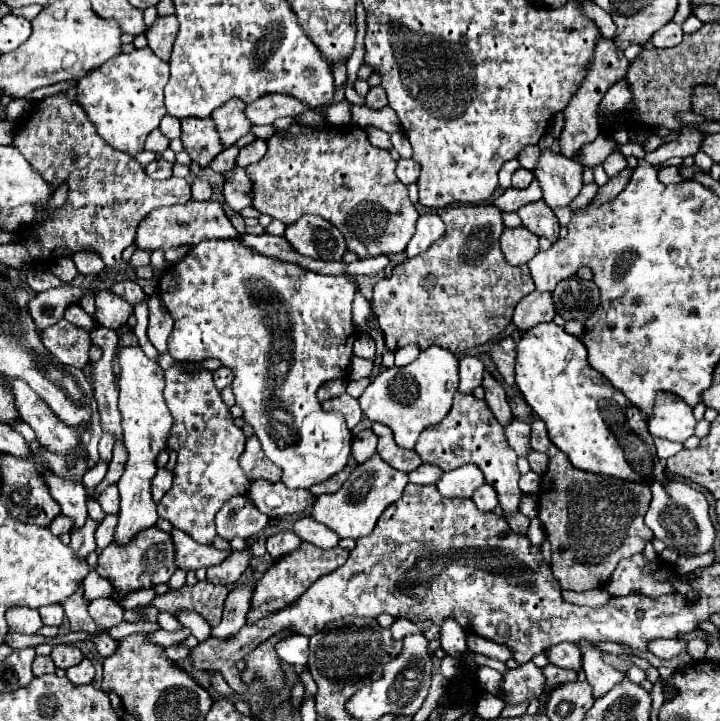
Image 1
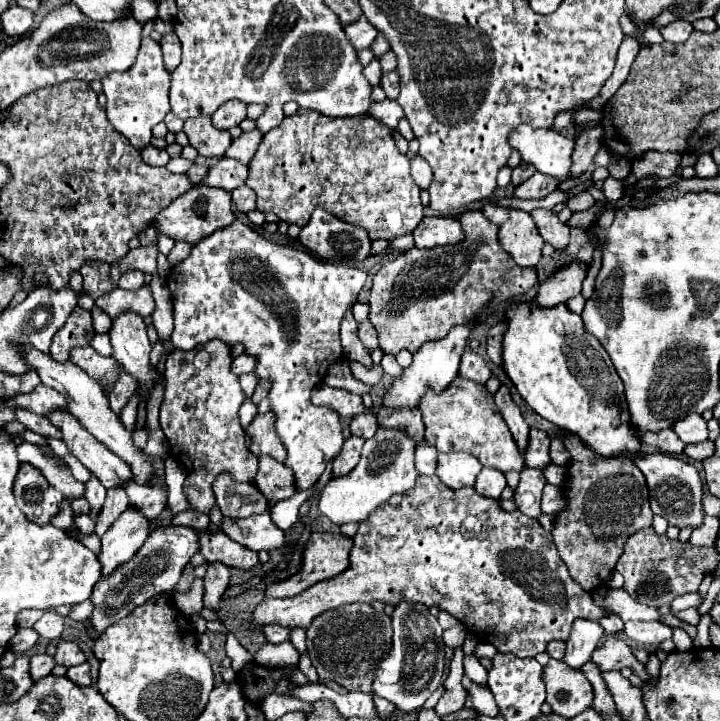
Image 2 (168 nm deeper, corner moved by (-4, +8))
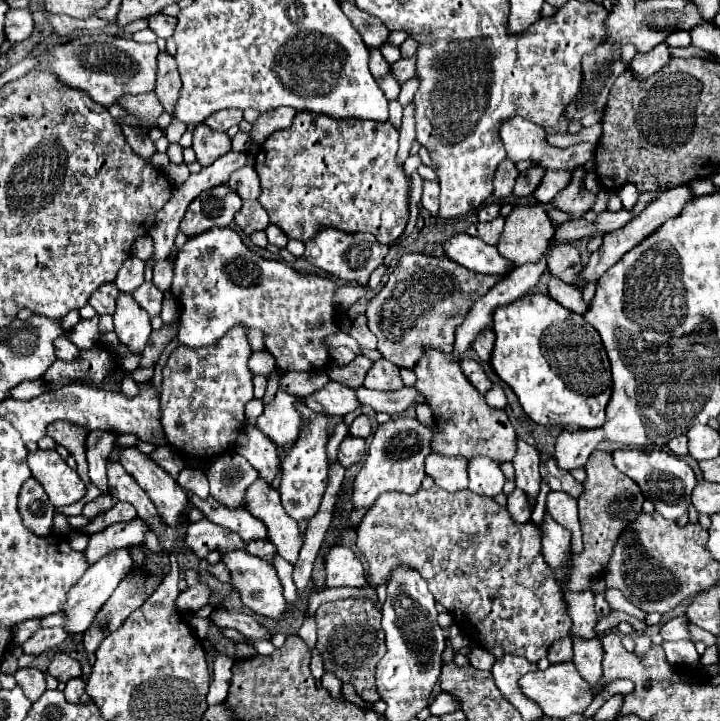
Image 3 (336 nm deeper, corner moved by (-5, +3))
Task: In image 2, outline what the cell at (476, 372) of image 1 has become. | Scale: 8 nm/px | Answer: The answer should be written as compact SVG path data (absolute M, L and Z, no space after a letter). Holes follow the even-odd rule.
M465 352L461 358L461 368L459 368L461 378L469 378L477 384L485 384L491 378L491 368L487 362L475 354L475 352Z

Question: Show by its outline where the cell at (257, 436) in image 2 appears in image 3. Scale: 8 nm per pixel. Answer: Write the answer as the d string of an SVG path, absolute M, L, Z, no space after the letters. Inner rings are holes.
M278 389L276 397L266 403L264 413L258 417L258 427L278 445L288 447L296 441L300 433L300 415L298 409L294 409L296 397Z

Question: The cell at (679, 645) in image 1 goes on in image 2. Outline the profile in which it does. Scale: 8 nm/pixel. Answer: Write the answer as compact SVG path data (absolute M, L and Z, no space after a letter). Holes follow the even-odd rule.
M625 622L623 628L625 636L633 642L637 642L639 646L647 648L647 646L659 646L663 640L669 640L669 626L665 626L663 622Z

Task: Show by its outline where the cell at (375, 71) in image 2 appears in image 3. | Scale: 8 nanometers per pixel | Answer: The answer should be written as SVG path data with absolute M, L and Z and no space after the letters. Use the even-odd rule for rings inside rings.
M370 49L370 71L372 71L374 79L378 79L378 77L382 77L382 75L386 75L390 71L390 65L382 57L380 49Z

